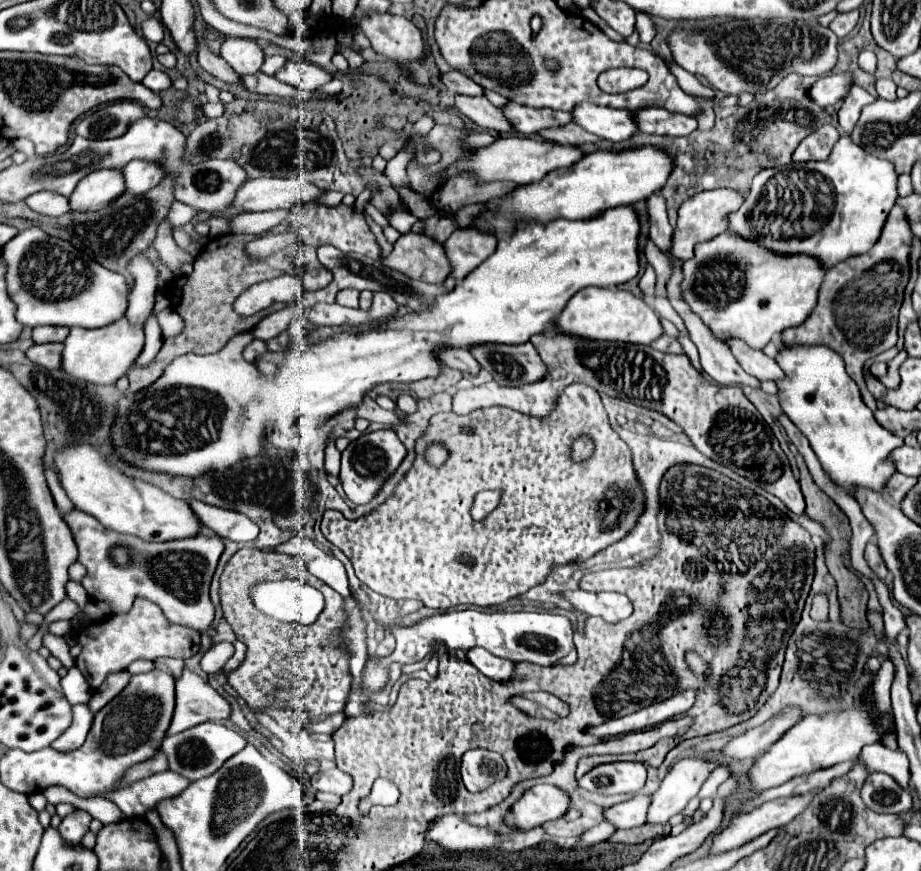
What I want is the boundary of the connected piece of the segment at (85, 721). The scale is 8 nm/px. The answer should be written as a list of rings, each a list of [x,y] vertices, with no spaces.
[[[78,704],[78,706],[72,706],[72,714],[74,714],[74,720],[72,724],[68,726],[68,730],[58,738],[54,740],[50,746],[58,752],[68,752],[68,750],[76,750],[84,744],[86,740],[86,734],[92,726],[92,718],[94,714],[88,710],[86,704]]]

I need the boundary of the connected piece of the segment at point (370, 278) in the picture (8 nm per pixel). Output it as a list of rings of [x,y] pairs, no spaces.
[[[330,244],[326,246],[320,246],[318,250],[318,260],[322,262],[322,266],[326,266],[332,274],[334,274],[334,280],[324,288],[324,290],[318,290],[318,292],[308,292],[304,294],[302,298],[302,308],[304,310],[310,310],[314,304],[320,304],[320,302],[326,302],[326,304],[334,304],[336,302],[336,294],[344,288],[354,288],[354,290],[374,290],[374,292],[390,292],[392,298],[402,304],[402,306],[408,306],[412,308],[414,312],[424,312],[426,308],[430,308],[436,298],[444,292],[448,292],[442,284],[426,284],[426,282],[418,282],[418,280],[412,280],[408,276],[404,276],[402,272],[394,272],[390,270],[388,266],[376,262],[376,260],[370,260],[368,256],[362,256],[362,254],[346,254]]]

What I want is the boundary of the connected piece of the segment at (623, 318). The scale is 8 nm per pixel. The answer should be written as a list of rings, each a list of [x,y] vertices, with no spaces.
[[[584,288],[562,310],[556,326],[568,334],[590,340],[620,340],[630,344],[652,344],[664,334],[658,314],[642,298],[622,288]]]

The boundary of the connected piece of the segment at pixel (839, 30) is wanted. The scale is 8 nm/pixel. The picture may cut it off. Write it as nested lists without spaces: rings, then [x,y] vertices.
[[[858,10],[844,12],[844,14],[838,14],[838,16],[830,22],[828,28],[830,28],[838,38],[844,38],[844,36],[848,36],[848,34],[854,30],[858,18],[860,18],[860,12],[858,12]]]

